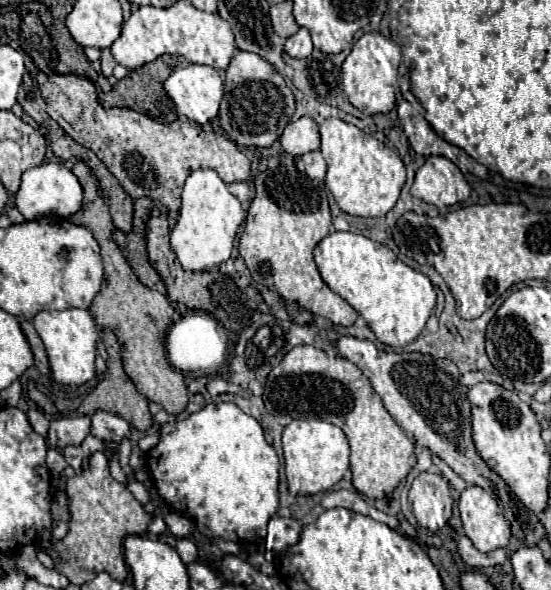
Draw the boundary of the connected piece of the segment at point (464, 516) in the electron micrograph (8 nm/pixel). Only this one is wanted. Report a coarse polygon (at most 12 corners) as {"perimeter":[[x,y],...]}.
{"perimeter":[[485,489],[459,497],[463,533],[487,553],[509,543],[509,521]]}

